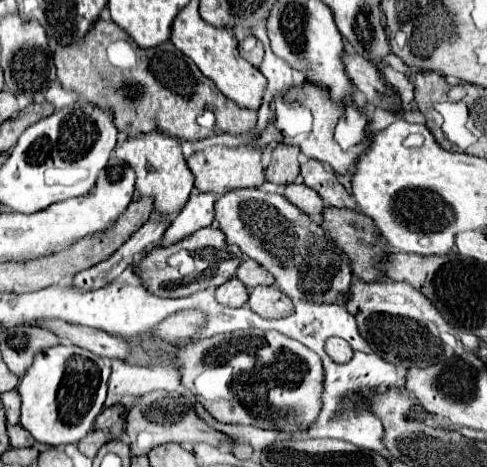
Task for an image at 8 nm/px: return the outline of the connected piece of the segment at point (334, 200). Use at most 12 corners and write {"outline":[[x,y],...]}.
{"outline":[[309,159],[301,177],[329,207],[355,209],[355,199],[327,165]]}

